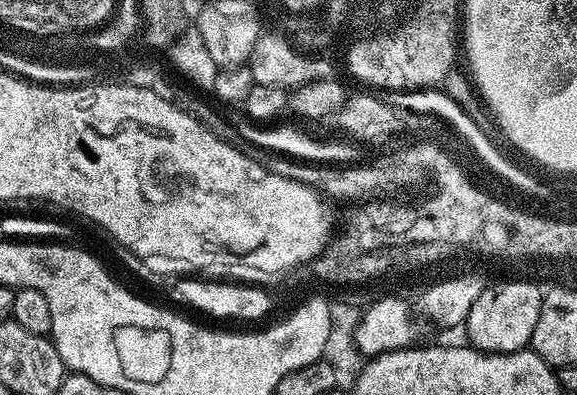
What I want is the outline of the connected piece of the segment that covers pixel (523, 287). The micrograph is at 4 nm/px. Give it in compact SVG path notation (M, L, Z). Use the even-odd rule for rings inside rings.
M495 282L493 286L485 289L475 300L475 304L471 304L471 312L465 317L463 323L463 330L469 333L468 341L473 349L484 350L486 354L510 354L516 350L526 349L535 332L535 320L539 320L541 311L541 297L537 295L538 290L539 288L535 288L534 285L527 282Z

